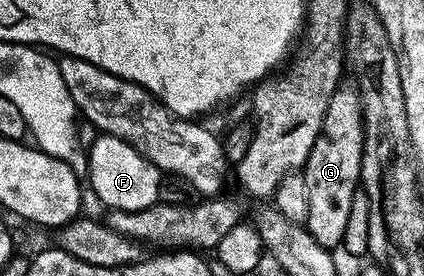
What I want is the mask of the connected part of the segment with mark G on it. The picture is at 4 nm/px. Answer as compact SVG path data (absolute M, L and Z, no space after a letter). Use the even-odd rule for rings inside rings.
M339 88L328 102L319 136L312 145L308 159L302 167L308 189L309 210L304 220L308 233L318 244L330 250L341 245L347 230L351 201L361 179L364 122L360 95L354 90Z

